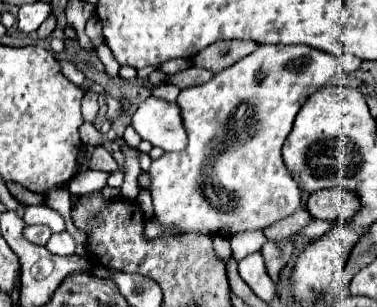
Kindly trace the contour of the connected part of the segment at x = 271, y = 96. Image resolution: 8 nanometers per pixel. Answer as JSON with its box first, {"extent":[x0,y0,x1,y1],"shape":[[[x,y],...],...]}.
{"extent":[150,45,338,237],"shape":[[[258,45],[258,49],[240,59],[238,63],[234,63],[232,67],[216,73],[208,83],[204,85],[196,85],[196,87],[188,87],[188,89],[182,89],[176,103],[180,105],[180,111],[182,111],[182,117],[184,117],[184,127],[186,127],[186,133],[188,133],[188,147],[180,153],[174,153],[174,155],[162,155],[160,159],[152,161],[150,165],[150,191],[152,191],[152,199],[154,199],[154,221],[158,221],[164,229],[162,237],[168,237],[168,235],[176,235],[176,233],[204,233],[204,235],[234,235],[234,233],[240,233],[240,231],[262,231],[270,225],[274,225],[276,221],[296,213],[300,207],[302,207],[302,193],[296,185],[296,181],[292,179],[290,171],[286,169],[284,161],[282,161],[282,145],[288,137],[288,133],[292,131],[292,123],[294,123],[294,117],[298,113],[298,109],[302,107],[302,103],[308,99],[308,95],[312,95],[318,87],[326,85],[330,81],[330,77],[336,73],[338,69],[338,59],[334,55],[328,55],[324,51],[318,51],[314,47],[308,47],[308,45]]]}

